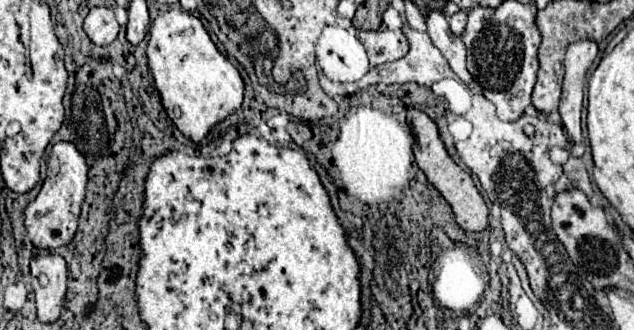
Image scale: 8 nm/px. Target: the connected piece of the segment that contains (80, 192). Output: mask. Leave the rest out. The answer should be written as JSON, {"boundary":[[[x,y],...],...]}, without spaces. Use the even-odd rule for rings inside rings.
{"boundary":[[[55,143],[51,149],[51,157],[59,161],[59,171],[49,169],[49,177],[43,181],[43,187],[33,203],[25,209],[25,227],[35,247],[39,249],[55,249],[67,245],[77,229],[77,219],[81,211],[81,203],[85,199],[87,185],[87,165],[85,157],[75,149],[73,143]]]}

